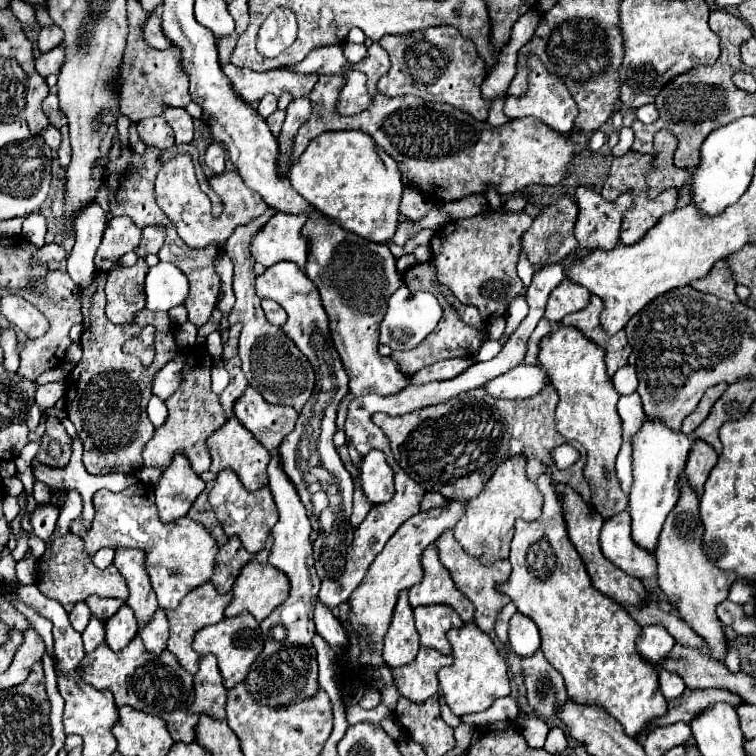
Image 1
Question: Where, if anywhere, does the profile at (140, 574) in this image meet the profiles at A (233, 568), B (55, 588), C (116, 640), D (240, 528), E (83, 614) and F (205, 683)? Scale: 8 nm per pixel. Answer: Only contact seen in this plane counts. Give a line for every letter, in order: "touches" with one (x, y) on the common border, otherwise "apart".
A: apart
B: touches (124, 579)
C: touches (134, 613)
D: apart
E: apart
F: apart

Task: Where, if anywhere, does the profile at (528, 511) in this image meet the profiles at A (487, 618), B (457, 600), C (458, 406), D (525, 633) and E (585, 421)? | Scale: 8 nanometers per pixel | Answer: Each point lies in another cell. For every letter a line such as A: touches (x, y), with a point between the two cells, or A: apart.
A: touches (472, 554)
B: apart
C: touches (495, 470)
D: apart
E: apart

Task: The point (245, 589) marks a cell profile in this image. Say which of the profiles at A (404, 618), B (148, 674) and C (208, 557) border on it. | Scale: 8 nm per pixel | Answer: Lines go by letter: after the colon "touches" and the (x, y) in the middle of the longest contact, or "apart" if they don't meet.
A: apart
B: apart
C: apart

